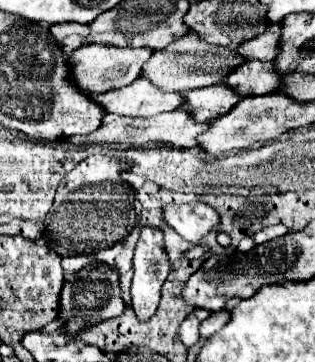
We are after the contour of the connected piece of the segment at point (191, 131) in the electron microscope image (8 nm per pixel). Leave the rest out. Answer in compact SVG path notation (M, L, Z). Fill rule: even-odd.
M177 109L171 113L159 113L149 119L125 119L125 123L137 123L135 131L129 131L133 147L145 147L151 141L155 143L173 143L175 147L187 149L197 147L197 137L209 129L209 121L199 123L189 117L185 109Z

